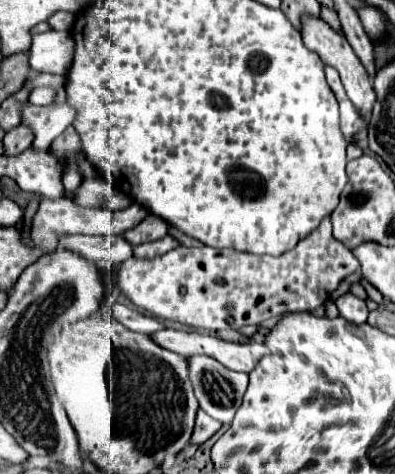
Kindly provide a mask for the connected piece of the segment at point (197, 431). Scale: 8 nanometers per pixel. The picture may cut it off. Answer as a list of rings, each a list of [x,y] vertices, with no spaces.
[[[198,410],[196,412],[196,424],[194,424],[194,432],[192,432],[192,438],[190,442],[192,444],[202,444],[204,440],[208,440],[222,424],[214,418],[210,418],[204,410]]]

